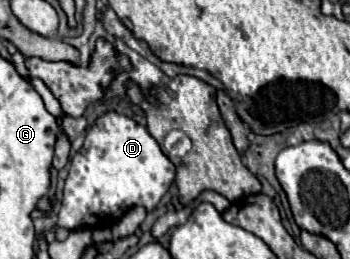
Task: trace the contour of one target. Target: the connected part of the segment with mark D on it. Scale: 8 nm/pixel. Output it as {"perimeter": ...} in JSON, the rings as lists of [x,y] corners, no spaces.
{"perimeter":[[[107,112],[89,130],[83,150],[79,154],[75,154],[75,158],[71,162],[71,170],[69,170],[69,178],[65,182],[63,202],[61,202],[61,210],[59,210],[59,220],[57,220],[57,226],[54,226],[50,234],[46,236],[46,240],[48,243],[55,240],[55,236],[53,236],[55,227],[67,228],[67,230],[109,228],[133,206],[143,206],[145,210],[151,212],[151,210],[155,210],[155,206],[159,204],[163,194],[169,190],[173,180],[175,180],[175,166],[161,152],[159,144],[147,132],[147,128],[141,124],[135,124],[127,116],[121,116],[117,112]]]}

